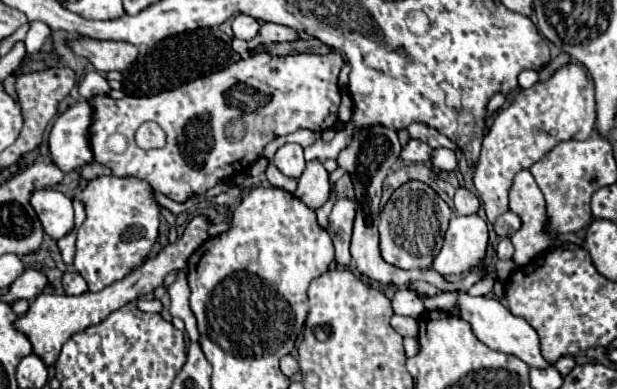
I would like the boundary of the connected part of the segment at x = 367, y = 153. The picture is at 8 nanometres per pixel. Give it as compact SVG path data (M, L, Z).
M373 126L371 130L363 130L363 132L355 134L355 138L351 140L351 146L347 146L347 150L343 150L343 154L339 154L339 158L337 158L337 164L351 174L351 180L353 180L353 186L355 186L357 218L355 218L355 228L353 228L353 238L351 238L351 256L355 260L355 266L357 266L357 270L363 276L367 276L371 280L377 280L381 284L395 284L395 286L401 288L401 286L405 286L409 282L425 281L433 284L440 290L463 290L468 292L469 286L473 286L483 277L481 272L471 270L467 278L459 282L447 282L445 278L441 278L439 273L434 270L401 270L397 266L387 264L381 258L381 252L379 252L379 230L377 230L379 210L381 210L381 206L379 206L381 184L385 180L385 174L387 174L389 166L397 162L399 154L401 154L401 144L399 144L397 132L395 130L387 130L383 126Z

